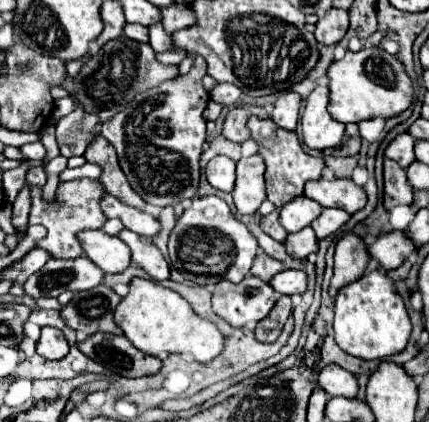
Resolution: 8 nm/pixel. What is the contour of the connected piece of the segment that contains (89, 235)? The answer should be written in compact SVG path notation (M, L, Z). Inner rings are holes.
M83 231L79 233L79 241L83 243L85 255L97 263L103 273L117 275L131 265L131 251L119 237L103 231Z

